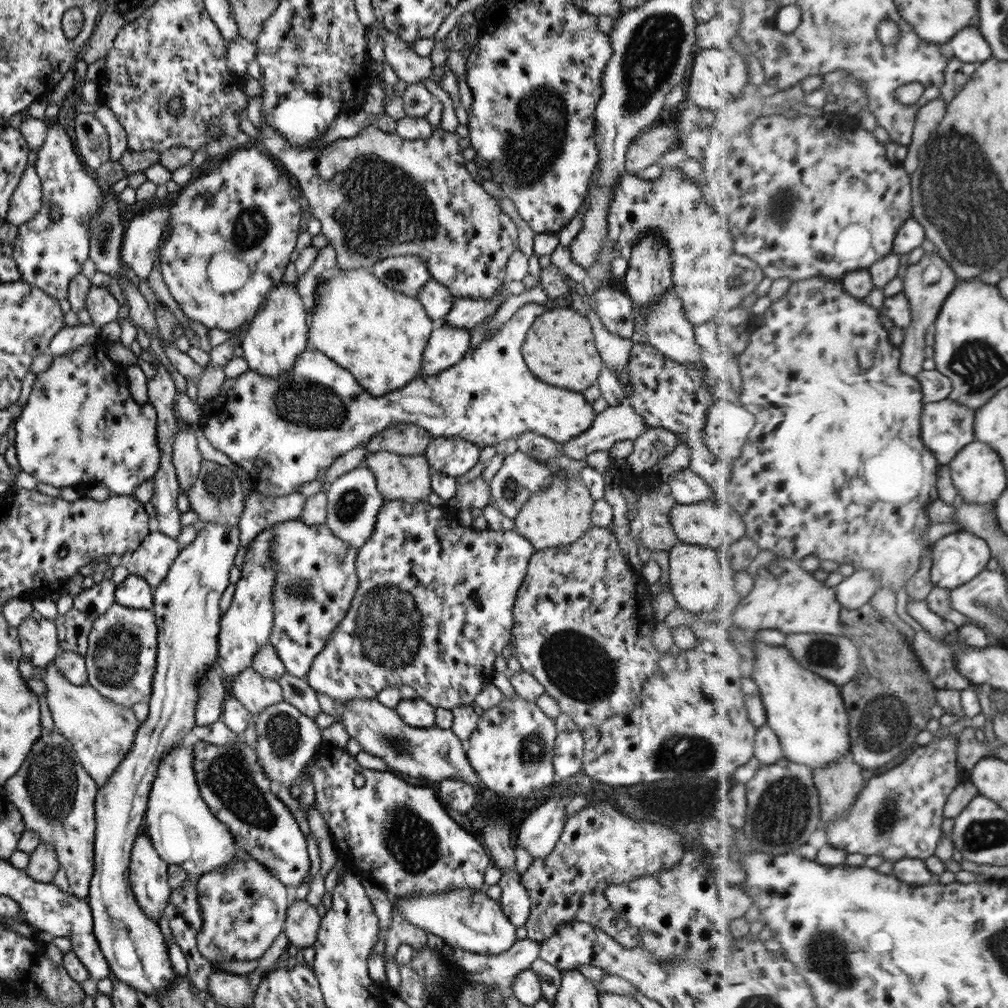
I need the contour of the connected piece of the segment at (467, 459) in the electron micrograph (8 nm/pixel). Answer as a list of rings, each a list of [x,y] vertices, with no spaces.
[[[460,437],[433,438],[425,450],[432,469],[455,478],[463,476],[479,461],[481,448]]]

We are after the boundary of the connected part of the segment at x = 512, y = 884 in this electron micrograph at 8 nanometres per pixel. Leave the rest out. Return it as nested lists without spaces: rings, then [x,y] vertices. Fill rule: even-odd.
[[[502,870],[502,876],[497,884],[501,888],[501,897],[499,905],[502,912],[508,917],[508,920],[517,927],[524,927],[526,919],[530,916],[530,899],[527,890],[522,886],[520,874],[513,870]]]

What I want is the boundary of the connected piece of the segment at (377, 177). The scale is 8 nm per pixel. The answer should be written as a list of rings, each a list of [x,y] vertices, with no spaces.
[[[441,124],[436,130],[432,130],[432,135],[428,139],[404,140],[398,134],[388,132],[384,133],[376,126],[370,125],[364,128],[362,132],[358,132],[354,138],[342,138],[336,140],[325,147],[295,147],[286,142],[286,138],[282,134],[278,134],[270,127],[258,127],[258,142],[257,146],[260,149],[268,150],[267,154],[271,154],[281,162],[294,180],[298,182],[302,196],[308,200],[308,205],[311,208],[314,216],[321,222],[322,234],[328,239],[329,245],[336,252],[337,266],[336,269],[352,270],[353,268],[368,268],[371,269],[382,257],[386,256],[419,256],[428,267],[431,278],[438,281],[442,286],[445,286],[454,298],[475,298],[475,299],[491,299],[504,284],[505,268],[509,258],[513,252],[519,248],[518,230],[516,223],[500,209],[497,205],[497,199],[482,188],[482,185],[476,182],[466,169],[466,160],[462,155],[464,149],[460,149],[456,132],[445,132]]]

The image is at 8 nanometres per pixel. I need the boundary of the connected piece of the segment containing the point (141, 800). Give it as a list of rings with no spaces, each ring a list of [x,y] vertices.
[[[205,522],[205,527],[198,532],[195,540],[183,546],[168,575],[153,592],[153,607],[156,611],[158,660],[152,681],[152,692],[148,698],[150,712],[136,731],[135,741],[127,757],[119,764],[118,769],[107,783],[98,789],[95,796],[95,869],[90,881],[89,895],[86,899],[93,914],[93,931],[102,954],[110,965],[112,978],[127,984],[144,994],[163,994],[173,983],[177,974],[172,969],[168,958],[168,946],[160,931],[158,922],[149,919],[140,908],[129,883],[129,865],[131,848],[136,837],[144,830],[144,820],[152,782],[156,778],[157,766],[161,758],[175,744],[184,740],[194,726],[199,686],[197,682],[203,678],[207,668],[211,668],[218,655],[218,634],[220,620],[223,616],[219,602],[221,596],[230,585],[230,568],[234,557],[241,546],[239,525],[220,525],[219,522]]]

